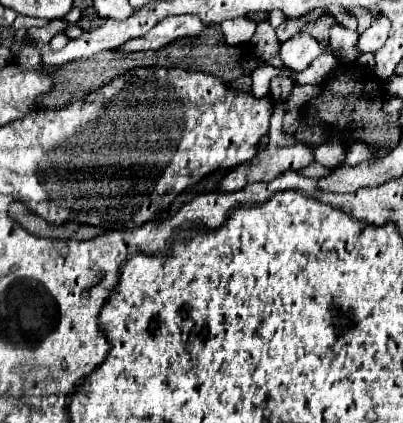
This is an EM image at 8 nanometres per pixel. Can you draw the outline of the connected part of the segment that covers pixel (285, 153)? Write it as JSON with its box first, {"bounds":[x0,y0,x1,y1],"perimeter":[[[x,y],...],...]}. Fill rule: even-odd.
{"bounds":[218,110,314,190],"perimeter":[[[276,110],[270,120],[270,142],[266,150],[256,158],[252,158],[250,162],[240,164],[230,174],[226,174],[226,178],[218,186],[220,190],[240,190],[252,182],[270,182],[272,178],[276,178],[286,170],[300,170],[300,168],[306,168],[310,162],[314,162],[314,148],[310,144],[298,142],[292,134],[286,134],[282,130],[282,116],[284,116],[284,110]]]}

